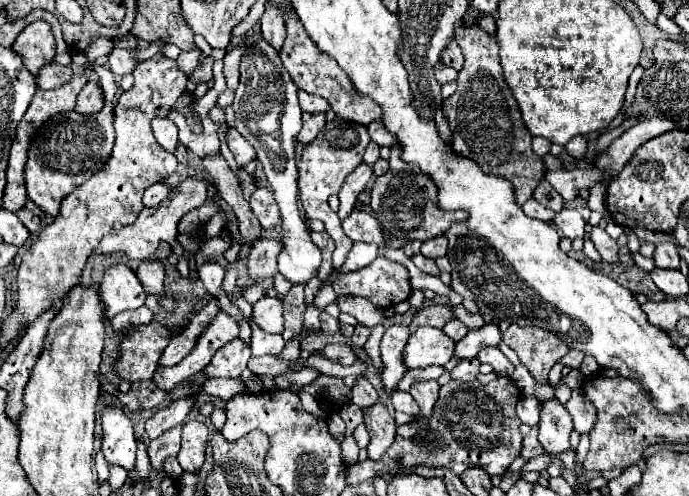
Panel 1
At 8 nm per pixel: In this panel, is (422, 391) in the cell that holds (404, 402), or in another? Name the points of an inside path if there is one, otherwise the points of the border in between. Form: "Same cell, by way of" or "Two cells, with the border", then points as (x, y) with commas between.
Two cells, with the border (409, 391), (410, 394), (412, 394), (412, 396), (414, 397), (414, 400), (416, 400), (417, 405), (420, 405), (419, 416)

